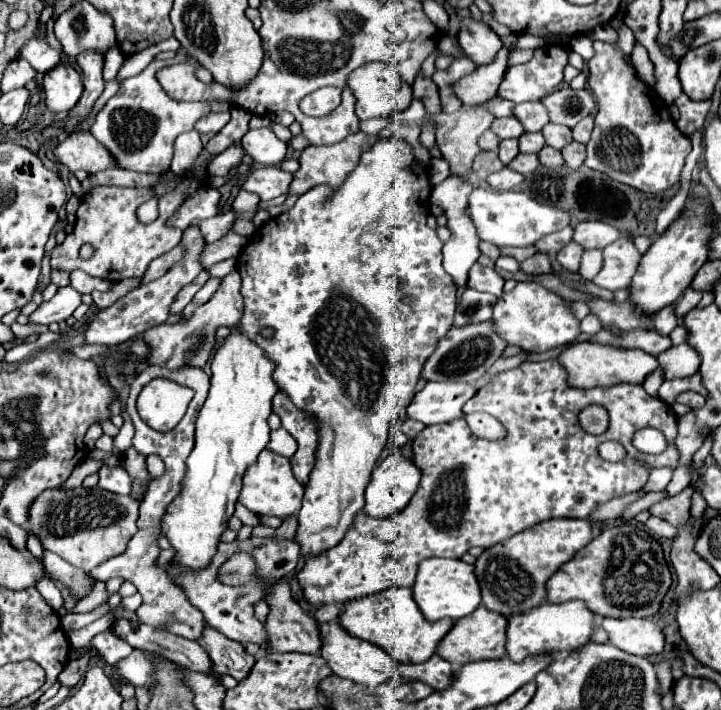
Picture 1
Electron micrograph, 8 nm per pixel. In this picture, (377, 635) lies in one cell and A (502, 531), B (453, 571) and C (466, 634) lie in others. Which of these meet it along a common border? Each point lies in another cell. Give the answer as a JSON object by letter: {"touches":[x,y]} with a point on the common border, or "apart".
{"A":{"touches":[377,593]},"B":{"touches":[423,613]},"C":{"touches":[443,637]}}

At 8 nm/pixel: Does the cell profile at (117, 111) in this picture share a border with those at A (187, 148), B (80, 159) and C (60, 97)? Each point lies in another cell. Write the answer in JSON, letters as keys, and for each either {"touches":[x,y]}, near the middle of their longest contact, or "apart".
{"A":{"touches":[174,144]},"B":{"touches":[104,147]},"C":"apart"}

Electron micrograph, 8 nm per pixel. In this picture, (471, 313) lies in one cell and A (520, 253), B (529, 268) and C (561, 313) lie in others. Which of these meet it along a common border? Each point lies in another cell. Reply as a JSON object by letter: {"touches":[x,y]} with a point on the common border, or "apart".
{"A":"apart","B":"apart","C":{"touches":[492,308]}}

